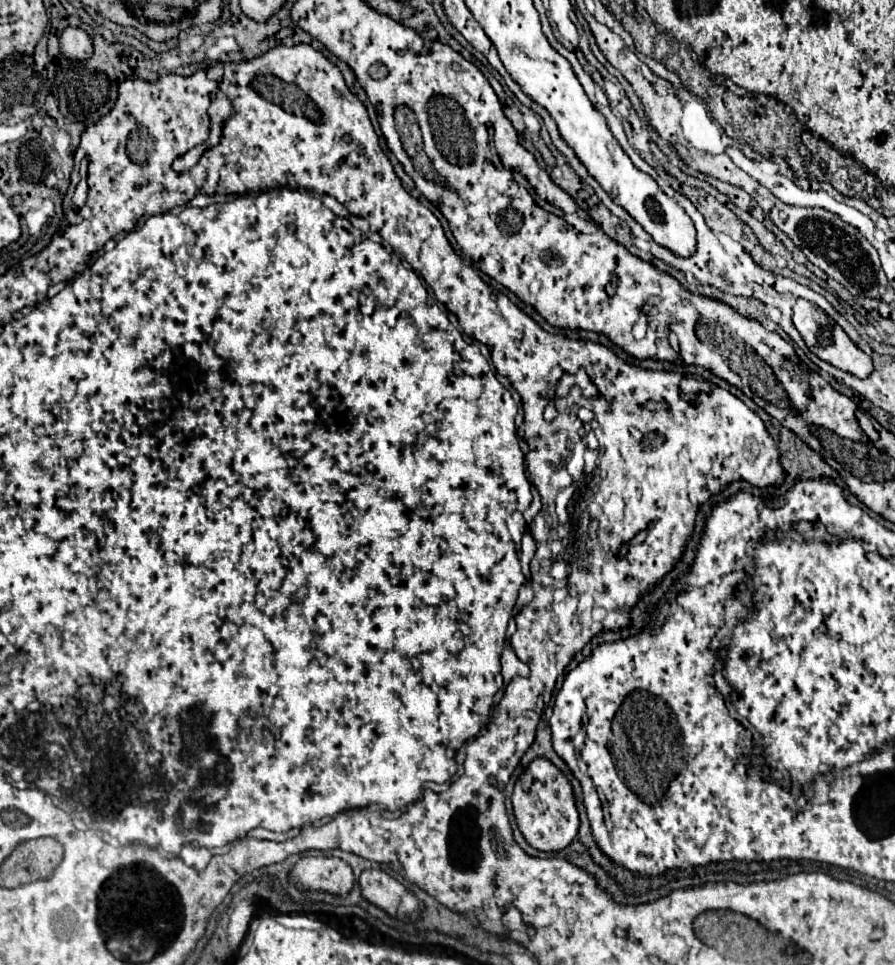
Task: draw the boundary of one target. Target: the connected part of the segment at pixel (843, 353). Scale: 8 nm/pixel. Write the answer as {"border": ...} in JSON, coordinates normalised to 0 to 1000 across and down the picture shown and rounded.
{"border":[[[891,311],[888,313],[888,317],[886,317],[886,336],[895,344],[902,361],[911,369],[915,369],[917,373],[926,375],[928,379],[933,379],[937,383],[944,383],[949,388],[955,388],[960,392],[969,392],[975,385],[973,371],[960,359],[955,359],[953,352],[944,346],[944,342],[931,330],[926,330],[915,317],[911,317],[908,313],[904,313],[904,311]]]}

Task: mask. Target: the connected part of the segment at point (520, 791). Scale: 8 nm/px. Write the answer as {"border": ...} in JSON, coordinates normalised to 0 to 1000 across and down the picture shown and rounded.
{"border":[[[598,785],[589,802],[584,802],[573,819],[573,839],[575,839],[575,852],[580,860],[584,862],[587,870],[609,883],[622,883],[627,879],[634,879],[647,860],[647,841],[642,835],[642,825],[636,808],[631,802],[611,785]]]}

